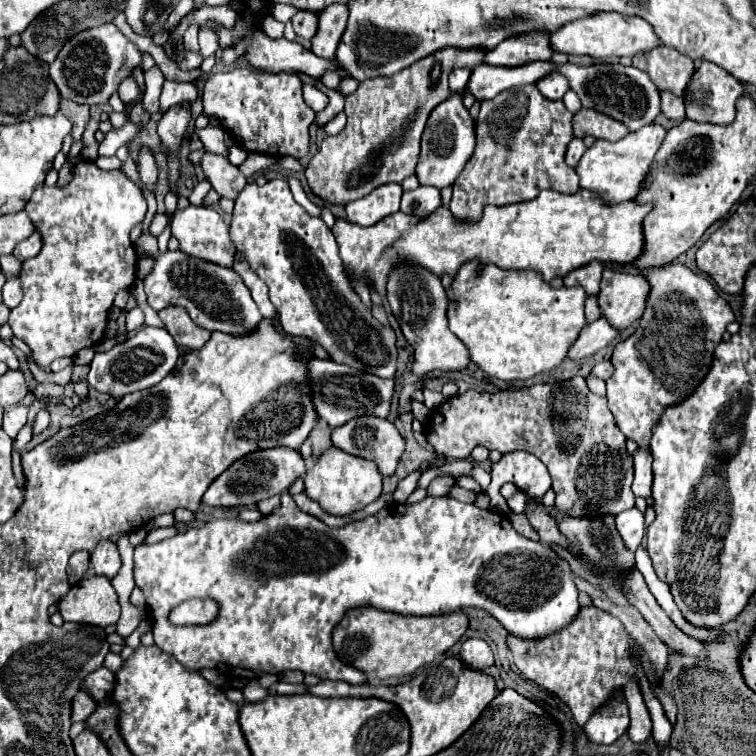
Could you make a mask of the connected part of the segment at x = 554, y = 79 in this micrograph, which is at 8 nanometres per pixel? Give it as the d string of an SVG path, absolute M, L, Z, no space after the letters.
M551 73L547 77L543 77L537 83L537 89L547 97L547 99L561 99L565 95L565 91L569 89L567 79L561 73Z

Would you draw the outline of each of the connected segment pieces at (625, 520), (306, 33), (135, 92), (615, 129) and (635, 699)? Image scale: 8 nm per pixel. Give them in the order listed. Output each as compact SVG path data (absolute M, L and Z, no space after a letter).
M633 507L633 509L619 513L615 517L615 521L617 521L617 529L623 537L625 547L635 551L639 547L643 535L645 535L645 515L637 507Z
M299 11L295 17L293 17L293 27L295 27L295 33L303 39L311 39L317 31L317 13L311 13L311 11Z
M129 75L127 79L123 79L123 83L119 85L117 90L119 97L121 97L121 101L123 103L129 103L129 101L133 101L133 99L137 99L137 97L141 97L141 87L137 85L137 81L135 81L135 77L133 75Z
M581 109L575 117L573 117L573 133L577 137L585 137L591 135L595 139L607 139L607 141L619 141L623 139L629 131L627 127L623 127L623 123L591 111L591 109Z
M629 679L627 687L623 689L623 695L627 699L629 717L631 717L629 737L631 737L631 741L645 741L651 735L651 717L649 717L645 703L643 703L641 691L633 679Z

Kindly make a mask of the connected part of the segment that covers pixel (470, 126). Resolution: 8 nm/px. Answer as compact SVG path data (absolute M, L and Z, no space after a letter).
M453 93L449 95L449 99L439 103L429 115L417 163L419 183L437 189L453 185L457 175L463 171L467 159L471 159L471 151L475 151L475 121L469 115L469 109L463 105L463 95Z

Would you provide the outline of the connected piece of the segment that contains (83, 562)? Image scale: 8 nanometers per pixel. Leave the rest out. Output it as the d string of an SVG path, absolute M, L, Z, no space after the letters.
M77 551L71 555L69 559L69 567L67 567L67 573L69 573L69 583L75 585L83 579L85 571L89 567L89 551Z

